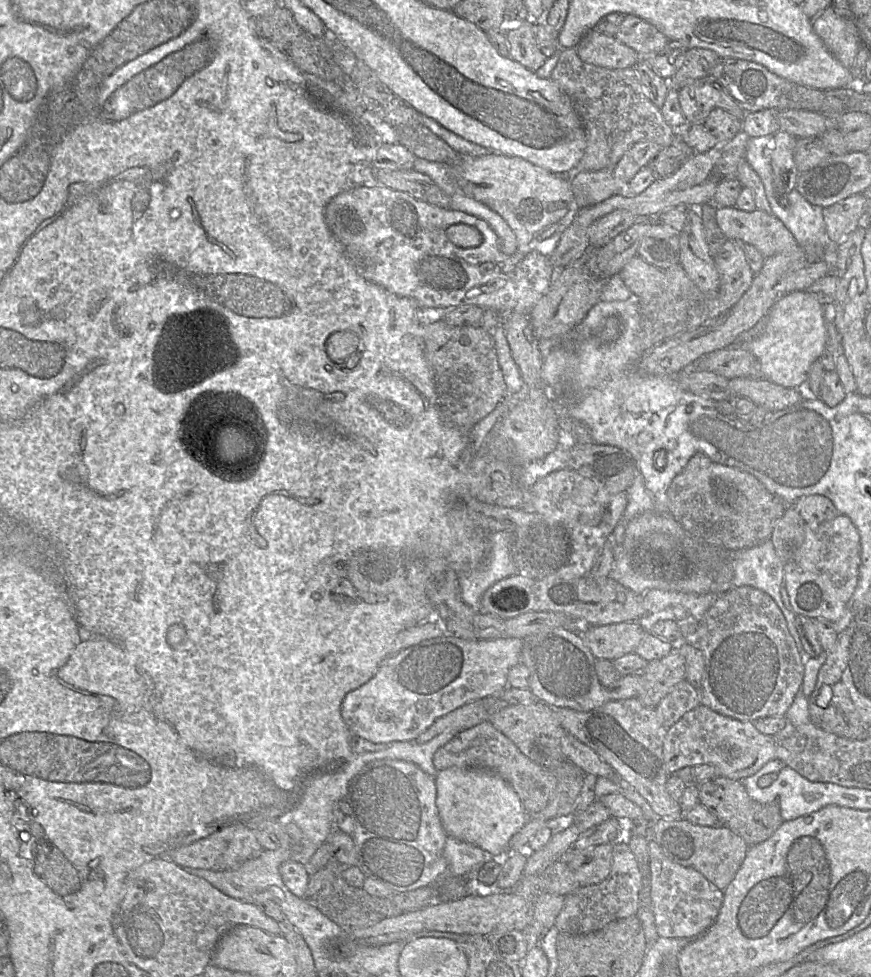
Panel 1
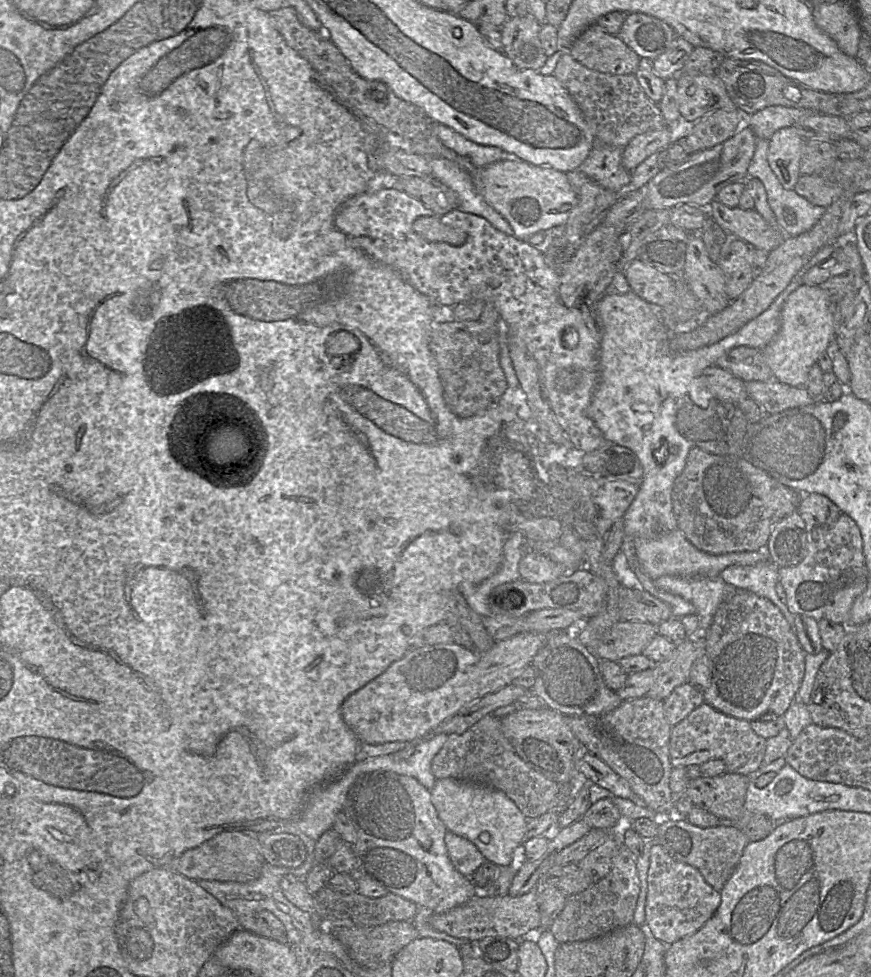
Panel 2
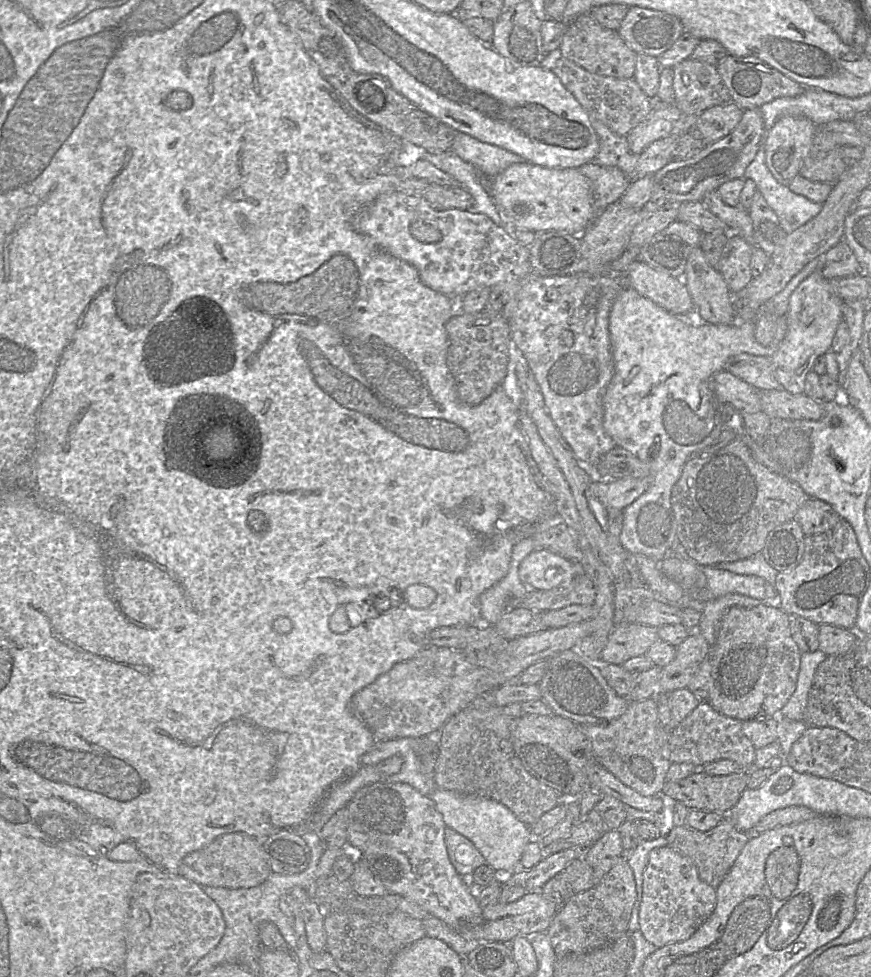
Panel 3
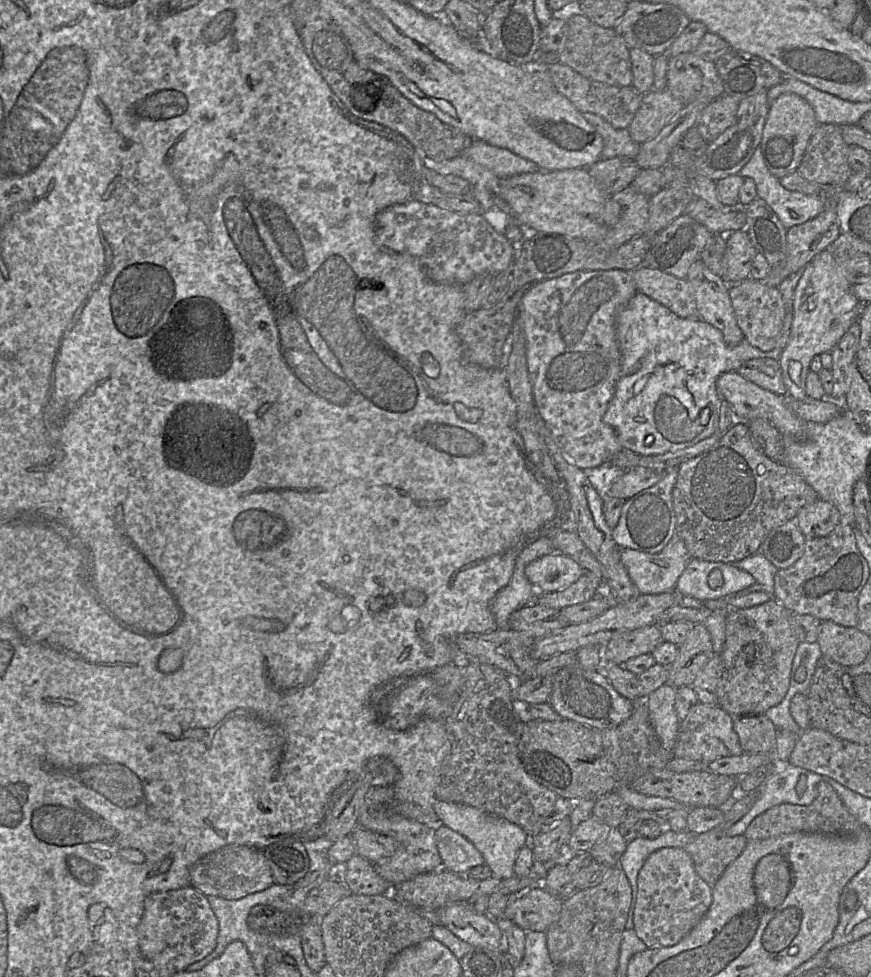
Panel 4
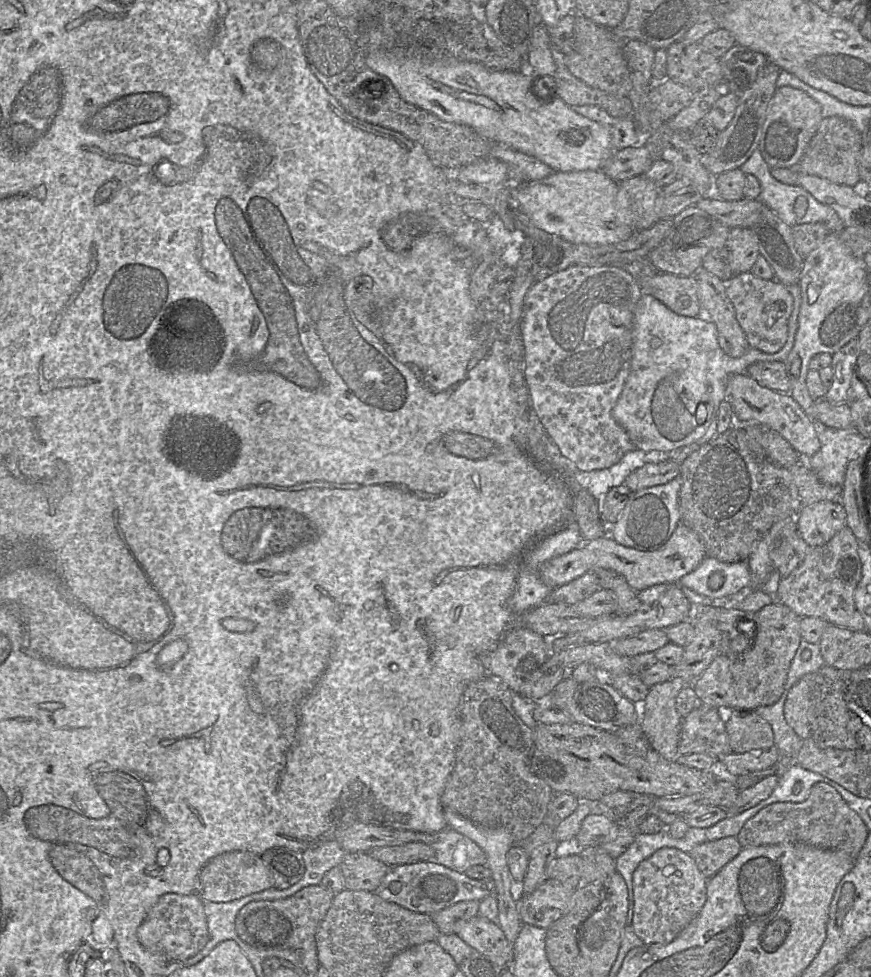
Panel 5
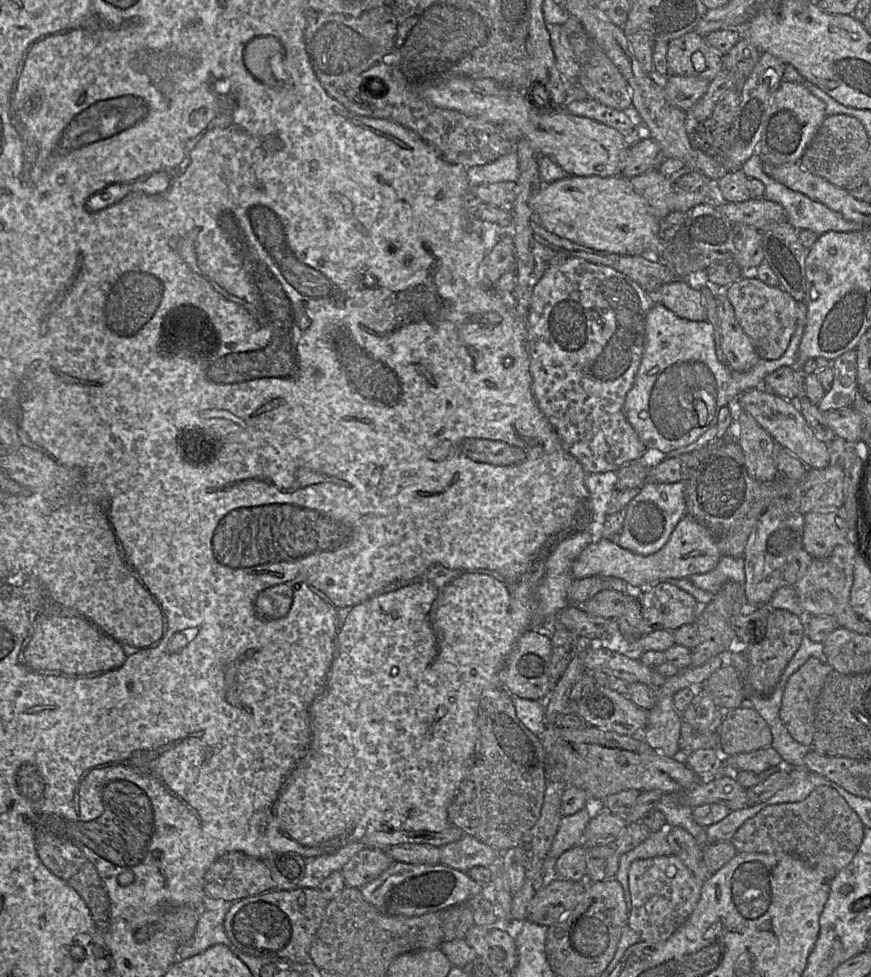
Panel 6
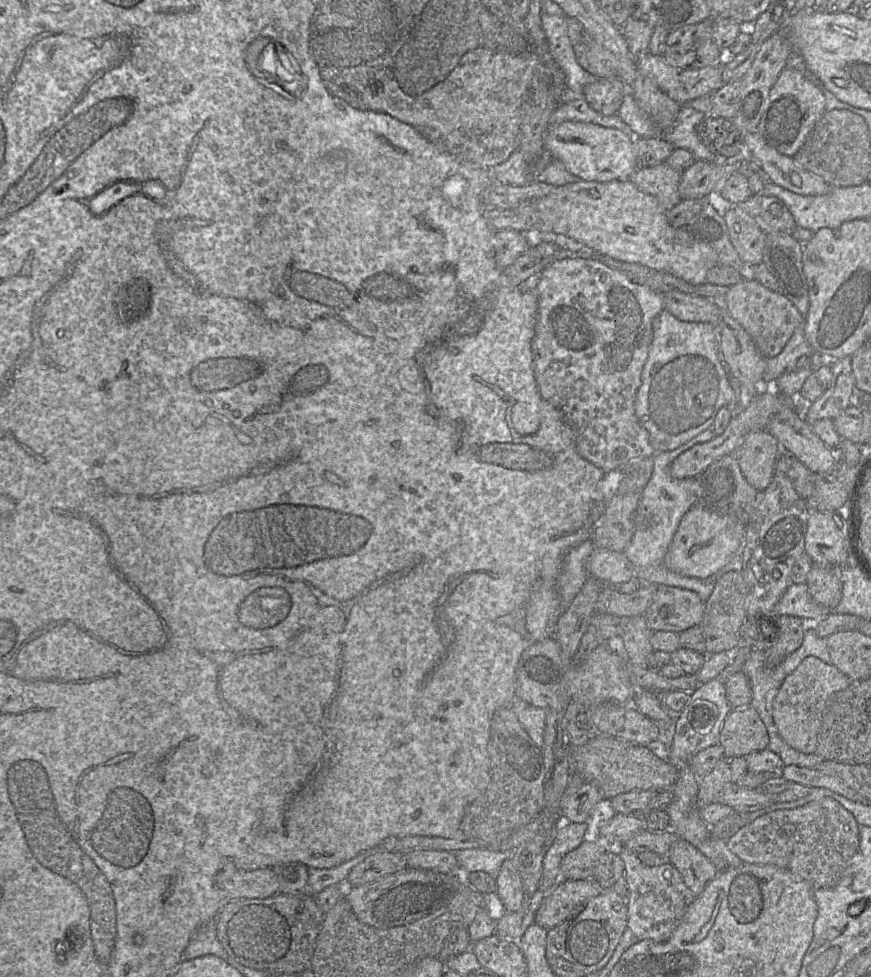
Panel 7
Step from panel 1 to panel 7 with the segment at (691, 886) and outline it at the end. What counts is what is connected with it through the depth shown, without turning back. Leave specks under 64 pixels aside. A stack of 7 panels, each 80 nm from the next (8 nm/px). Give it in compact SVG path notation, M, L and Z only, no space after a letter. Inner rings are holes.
M624 846L619 849L619 856L625 865L625 878L629 888L628 928L638 940L664 942L671 936L695 895L686 886L679 871L668 861L658 866L645 866L638 855Z

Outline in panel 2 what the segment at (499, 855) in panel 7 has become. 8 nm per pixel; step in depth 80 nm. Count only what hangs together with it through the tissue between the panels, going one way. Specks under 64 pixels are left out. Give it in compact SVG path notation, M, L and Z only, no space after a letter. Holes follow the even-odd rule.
M447 830L445 843L453 866L465 877L472 878L476 870L487 861L475 844L451 831Z

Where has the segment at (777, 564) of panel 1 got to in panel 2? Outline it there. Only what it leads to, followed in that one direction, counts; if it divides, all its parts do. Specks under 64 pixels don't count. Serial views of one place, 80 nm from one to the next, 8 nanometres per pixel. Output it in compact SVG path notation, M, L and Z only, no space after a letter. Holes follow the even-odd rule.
M766 560L751 566L729 566L720 573L719 577L739 590L748 590L770 600L779 608L793 629L795 614L777 595L776 584L779 582L779 567L773 562Z

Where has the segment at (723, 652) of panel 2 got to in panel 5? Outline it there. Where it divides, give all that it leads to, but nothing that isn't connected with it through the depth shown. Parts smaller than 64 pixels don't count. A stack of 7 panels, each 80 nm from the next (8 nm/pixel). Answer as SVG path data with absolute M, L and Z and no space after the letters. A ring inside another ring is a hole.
M774 601L753 613L756 629L751 630L744 624L744 634L729 639L728 658L731 671L731 710L754 711L759 706L768 706L779 700L787 678L791 661L799 646L800 618L787 606Z

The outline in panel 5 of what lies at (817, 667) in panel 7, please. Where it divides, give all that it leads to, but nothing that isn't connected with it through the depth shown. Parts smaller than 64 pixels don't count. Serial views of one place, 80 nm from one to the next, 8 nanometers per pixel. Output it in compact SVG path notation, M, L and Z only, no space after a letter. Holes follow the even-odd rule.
M808 673L800 678L788 691L784 703L784 717L790 727L802 739L811 736L809 707L816 673Z

